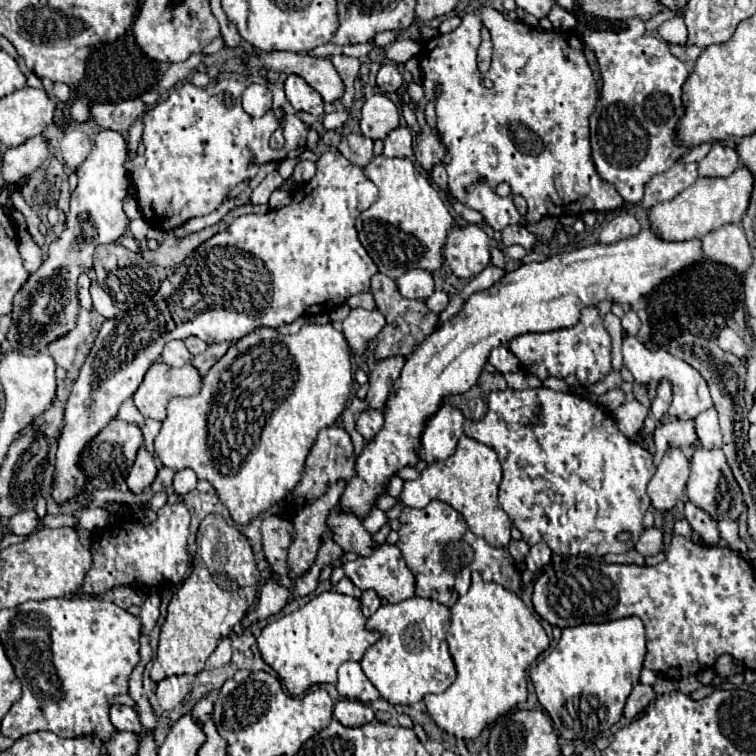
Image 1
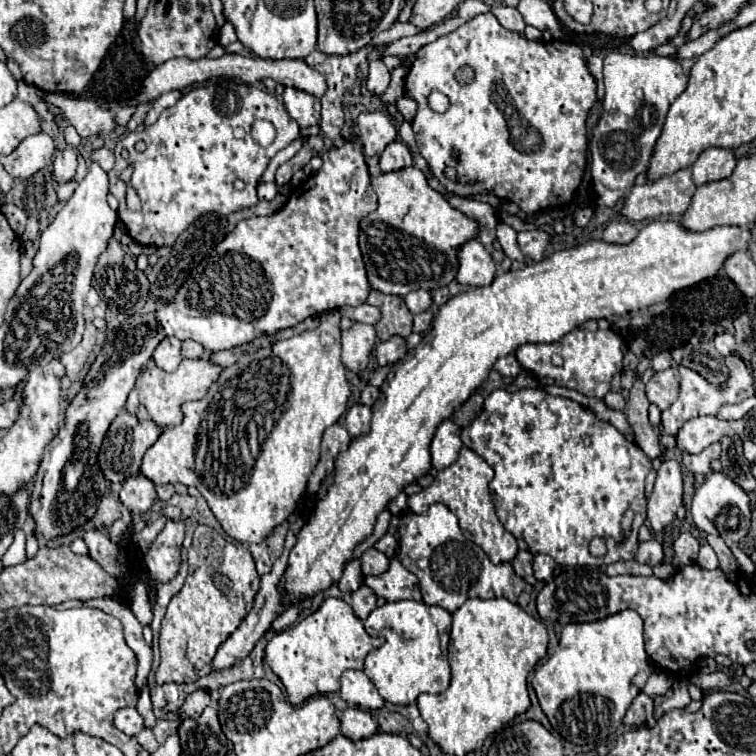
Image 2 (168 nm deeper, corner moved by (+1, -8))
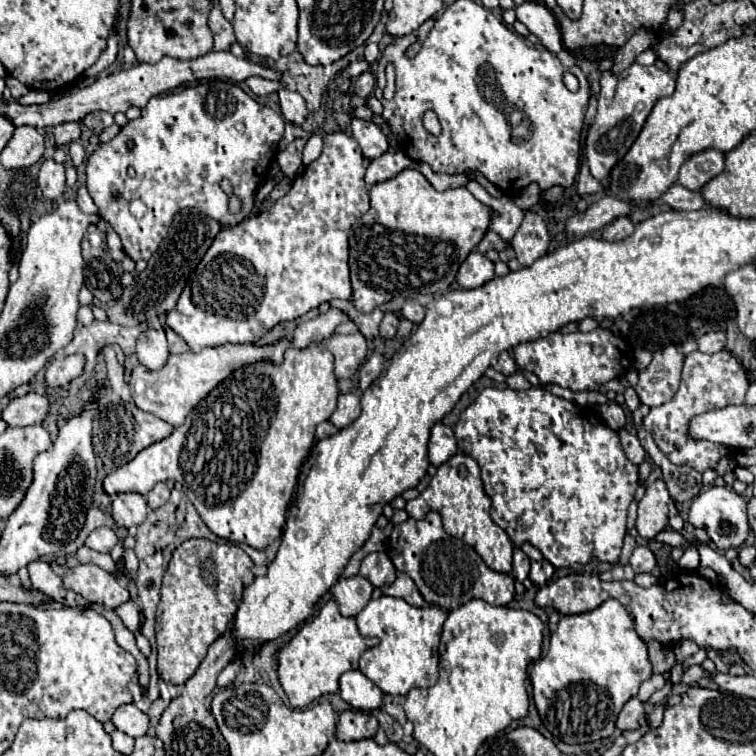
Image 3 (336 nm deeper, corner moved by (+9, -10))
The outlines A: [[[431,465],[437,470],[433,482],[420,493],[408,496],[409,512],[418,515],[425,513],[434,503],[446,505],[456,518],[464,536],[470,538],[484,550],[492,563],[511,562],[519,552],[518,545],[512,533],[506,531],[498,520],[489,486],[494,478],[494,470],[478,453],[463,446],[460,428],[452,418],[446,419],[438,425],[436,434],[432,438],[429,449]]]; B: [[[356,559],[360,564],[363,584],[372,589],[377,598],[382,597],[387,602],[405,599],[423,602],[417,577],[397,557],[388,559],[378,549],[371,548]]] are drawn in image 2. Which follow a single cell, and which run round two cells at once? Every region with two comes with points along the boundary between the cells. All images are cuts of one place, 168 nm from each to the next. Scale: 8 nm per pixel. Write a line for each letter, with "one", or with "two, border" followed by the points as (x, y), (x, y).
A: two, border (462, 445), (455, 460), (444, 468), (437, 470)
B: two, border (390, 559), (388, 566), (383, 572), (377, 575), (363, 576)

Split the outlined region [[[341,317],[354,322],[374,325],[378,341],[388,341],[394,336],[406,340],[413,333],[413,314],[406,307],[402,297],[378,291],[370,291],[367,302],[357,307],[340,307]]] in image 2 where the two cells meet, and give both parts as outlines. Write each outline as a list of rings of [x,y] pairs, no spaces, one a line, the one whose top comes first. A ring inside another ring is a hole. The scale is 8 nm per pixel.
[[[370,291],[367,302],[378,307],[381,319],[375,326],[378,341],[388,341],[394,336],[406,340],[413,333],[413,314],[406,307],[402,297],[378,291]]]
[[[364,302],[363,305],[357,305],[357,307],[340,307],[339,312],[341,317],[368,325],[376,326],[378,320],[381,319],[381,312],[378,310],[378,307],[372,306],[368,302]]]

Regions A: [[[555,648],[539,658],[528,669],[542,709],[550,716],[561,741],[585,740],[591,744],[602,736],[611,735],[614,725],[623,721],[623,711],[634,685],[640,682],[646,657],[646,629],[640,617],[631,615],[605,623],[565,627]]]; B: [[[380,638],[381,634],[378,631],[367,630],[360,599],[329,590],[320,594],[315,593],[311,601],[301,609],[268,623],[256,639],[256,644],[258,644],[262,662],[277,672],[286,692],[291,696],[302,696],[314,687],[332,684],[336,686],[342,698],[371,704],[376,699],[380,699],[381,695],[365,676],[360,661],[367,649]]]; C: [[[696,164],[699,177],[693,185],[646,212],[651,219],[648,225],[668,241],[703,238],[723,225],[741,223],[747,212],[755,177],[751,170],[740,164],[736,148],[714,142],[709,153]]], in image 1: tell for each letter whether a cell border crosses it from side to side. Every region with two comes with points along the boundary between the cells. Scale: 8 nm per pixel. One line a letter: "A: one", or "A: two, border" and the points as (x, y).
A: one
B: two, border (359, 662), (357, 660), (346, 660), (337, 670), (336, 685)
C: two, border (741, 165), (726, 176), (699, 177)

